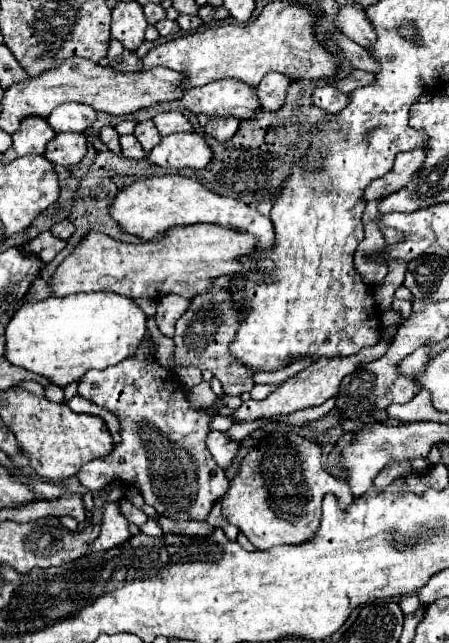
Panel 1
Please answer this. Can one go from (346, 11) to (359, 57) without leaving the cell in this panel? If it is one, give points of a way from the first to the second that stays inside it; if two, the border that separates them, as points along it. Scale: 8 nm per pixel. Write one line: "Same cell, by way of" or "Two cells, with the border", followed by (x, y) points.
Two cells, with the border (336, 30), (341, 31), (347, 38), (350, 38), (370, 53)

